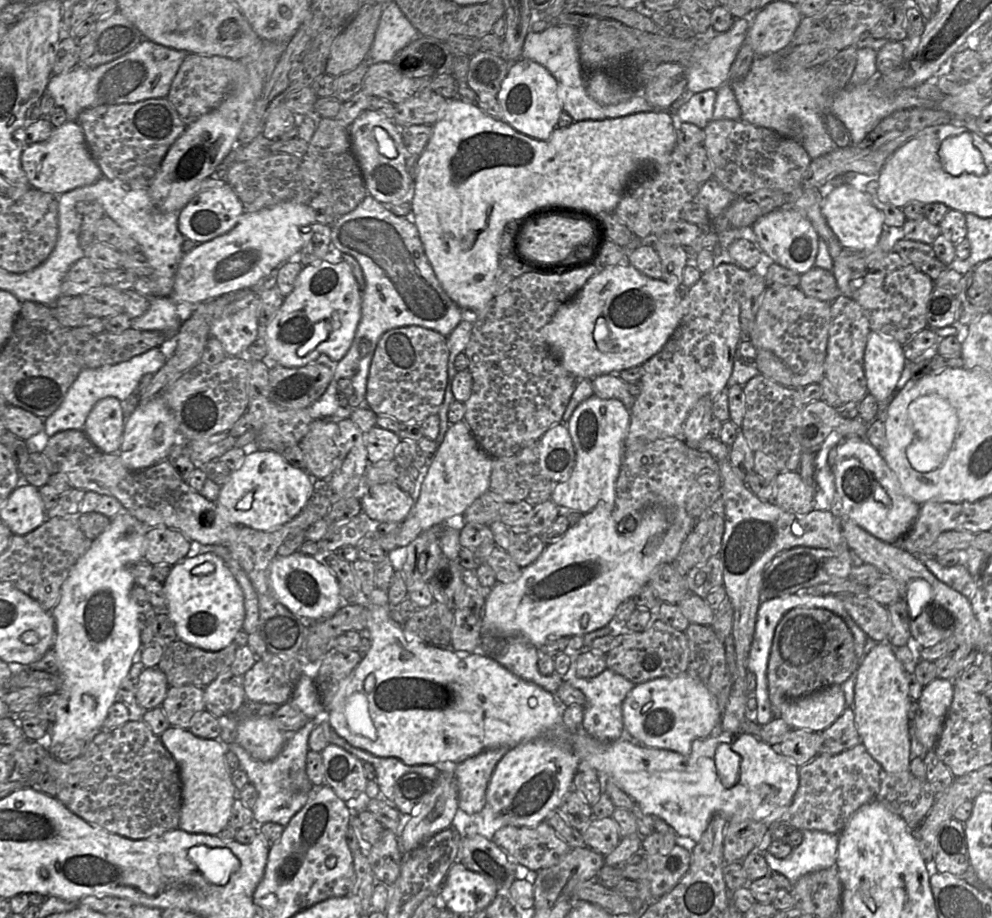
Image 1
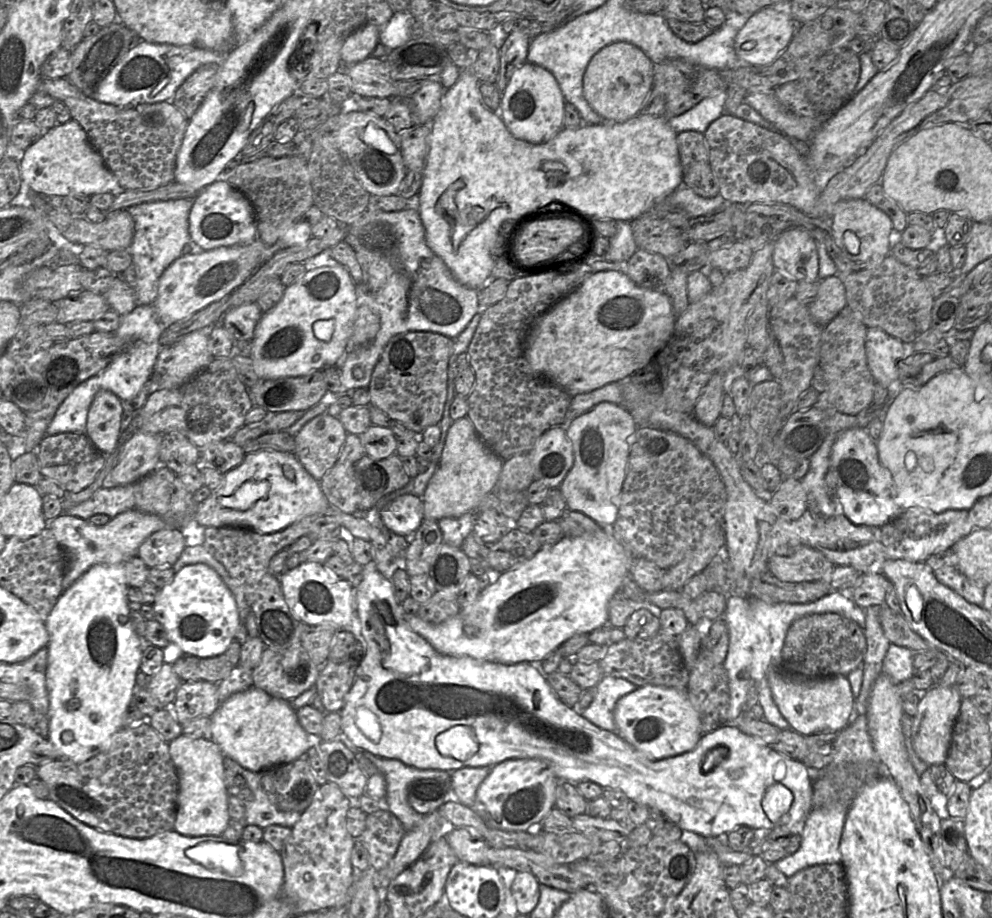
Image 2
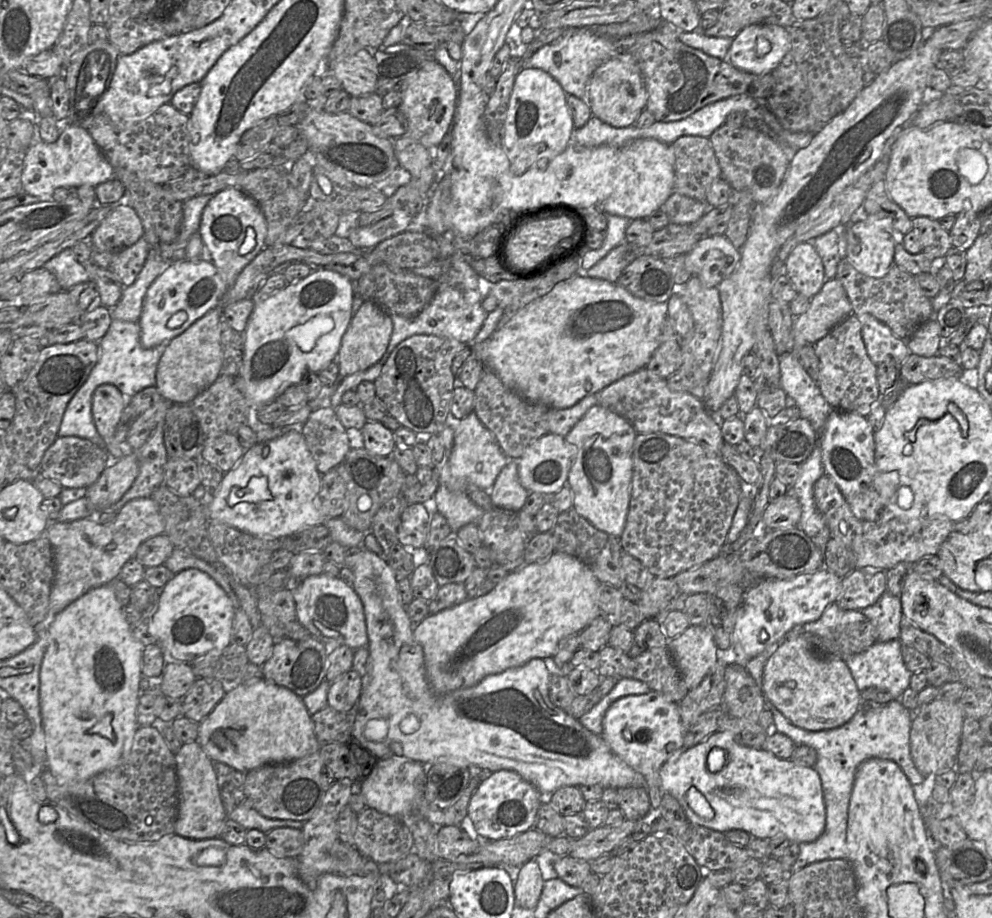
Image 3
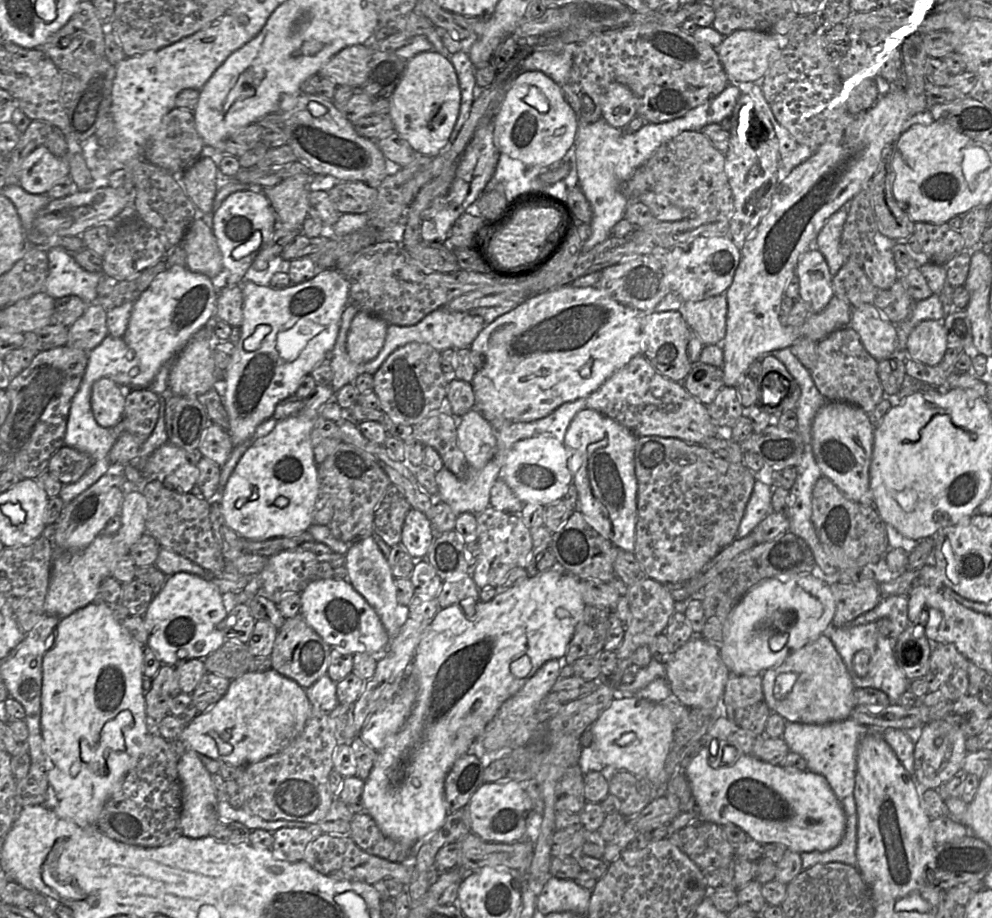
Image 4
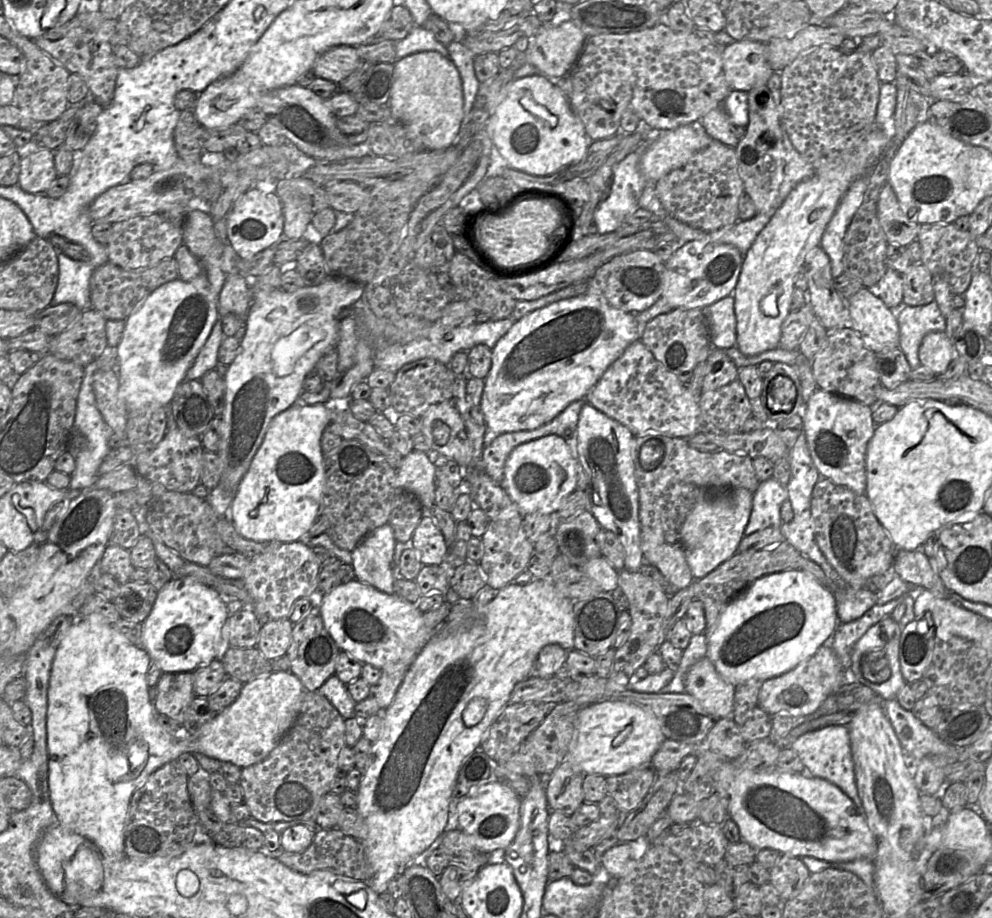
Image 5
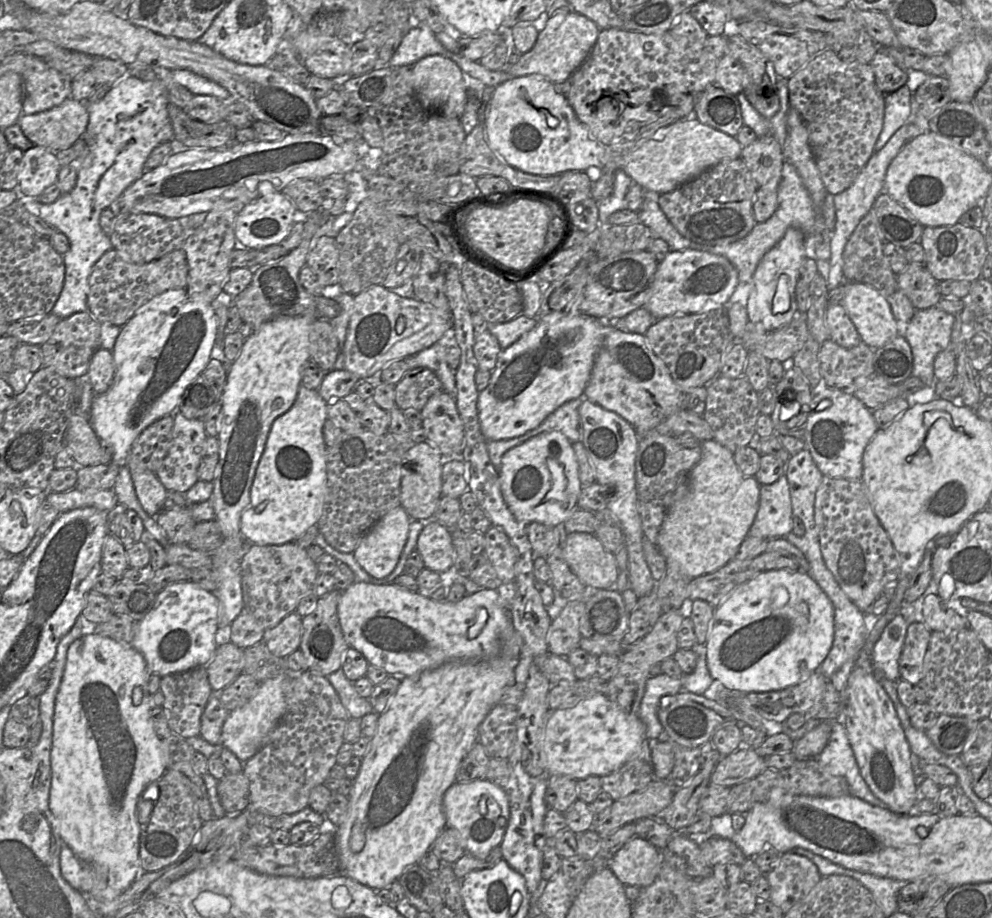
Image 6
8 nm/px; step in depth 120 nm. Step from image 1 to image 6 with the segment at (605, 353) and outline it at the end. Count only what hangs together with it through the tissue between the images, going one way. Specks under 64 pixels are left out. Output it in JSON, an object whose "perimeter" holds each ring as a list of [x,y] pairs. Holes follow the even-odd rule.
{"perimeter":[[[582,313],[565,316],[555,323],[539,321],[515,343],[503,349],[491,373],[488,386],[478,396],[478,417],[482,434],[487,441],[512,439],[538,427],[551,413],[564,403],[579,397],[587,386],[596,355],[605,338],[605,325],[609,322]]]}

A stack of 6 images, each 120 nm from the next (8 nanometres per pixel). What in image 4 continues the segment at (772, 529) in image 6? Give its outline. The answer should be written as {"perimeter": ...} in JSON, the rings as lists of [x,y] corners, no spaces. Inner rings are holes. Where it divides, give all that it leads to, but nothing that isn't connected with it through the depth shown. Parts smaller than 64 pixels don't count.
{"perimeter":[[[764,475],[755,481],[750,498],[745,507],[737,530],[737,538],[743,538],[752,533],[753,529],[770,513],[772,513],[773,485]]]}

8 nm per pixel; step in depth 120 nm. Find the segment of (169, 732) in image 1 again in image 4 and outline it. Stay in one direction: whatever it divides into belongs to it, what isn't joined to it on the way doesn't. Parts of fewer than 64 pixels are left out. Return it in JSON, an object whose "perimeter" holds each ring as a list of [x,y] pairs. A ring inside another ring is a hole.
{"perimeter":[[[187,751],[180,760],[180,777],[183,789],[183,807],[181,811],[182,836],[198,839],[210,836],[219,821],[218,797],[213,785],[213,776],[205,767],[199,755]]]}

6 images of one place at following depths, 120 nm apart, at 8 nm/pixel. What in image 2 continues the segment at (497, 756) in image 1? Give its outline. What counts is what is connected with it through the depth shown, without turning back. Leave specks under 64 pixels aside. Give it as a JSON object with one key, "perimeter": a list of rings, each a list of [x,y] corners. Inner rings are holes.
{"perimeter":[[[464,767],[451,773],[453,797],[459,803],[472,807],[478,787],[488,776],[491,767]]]}

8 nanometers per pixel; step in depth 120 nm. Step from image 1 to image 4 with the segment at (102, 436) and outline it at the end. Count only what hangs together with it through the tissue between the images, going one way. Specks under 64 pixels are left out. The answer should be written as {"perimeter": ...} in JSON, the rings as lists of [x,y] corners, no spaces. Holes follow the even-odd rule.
{"perimeter":[[[103,377],[97,380],[93,384],[92,388],[92,395],[91,395],[91,405],[94,418],[96,422],[104,428],[111,429],[113,428],[121,419],[124,419],[124,411],[125,411],[125,403],[126,403],[126,390],[131,389],[124,389],[120,385],[118,385],[115,381],[108,377]]]}

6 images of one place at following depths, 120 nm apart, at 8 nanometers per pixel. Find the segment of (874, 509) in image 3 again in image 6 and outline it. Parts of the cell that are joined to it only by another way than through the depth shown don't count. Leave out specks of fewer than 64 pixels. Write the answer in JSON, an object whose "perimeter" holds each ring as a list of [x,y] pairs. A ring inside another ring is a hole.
{"perimeter":[[[829,387],[813,395],[810,410],[804,441],[819,471],[835,479],[862,480],[863,453],[878,430],[873,411],[851,392]],[[822,400],[830,400],[831,405],[814,411]]]}

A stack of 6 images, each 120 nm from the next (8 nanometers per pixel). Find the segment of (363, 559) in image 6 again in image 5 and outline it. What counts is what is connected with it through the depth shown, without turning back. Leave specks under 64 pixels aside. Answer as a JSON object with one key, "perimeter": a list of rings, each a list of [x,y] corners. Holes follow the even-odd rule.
{"perimeter":[[[388,523],[370,532],[351,551],[351,566],[356,579],[381,592],[394,593],[393,556],[396,542]]]}

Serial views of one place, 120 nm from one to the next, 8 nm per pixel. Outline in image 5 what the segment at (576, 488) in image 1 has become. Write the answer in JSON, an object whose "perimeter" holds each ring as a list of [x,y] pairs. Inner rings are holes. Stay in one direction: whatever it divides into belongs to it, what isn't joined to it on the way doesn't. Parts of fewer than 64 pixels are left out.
{"perimeter":[[[586,402],[576,428],[577,452],[588,478],[590,511],[600,525],[617,535],[625,551],[625,569],[638,572],[644,564],[639,520],[639,493],[635,477],[635,439],[624,425]]]}

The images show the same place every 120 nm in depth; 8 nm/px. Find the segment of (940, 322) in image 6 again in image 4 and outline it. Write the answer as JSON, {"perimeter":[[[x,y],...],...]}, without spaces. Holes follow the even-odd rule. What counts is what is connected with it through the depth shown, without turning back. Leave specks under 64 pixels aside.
{"perimeter":[[[932,294],[925,300],[915,302],[910,316],[896,325],[899,349],[906,351],[908,336],[921,321],[938,320],[943,322],[943,315],[943,307],[938,294]]]}

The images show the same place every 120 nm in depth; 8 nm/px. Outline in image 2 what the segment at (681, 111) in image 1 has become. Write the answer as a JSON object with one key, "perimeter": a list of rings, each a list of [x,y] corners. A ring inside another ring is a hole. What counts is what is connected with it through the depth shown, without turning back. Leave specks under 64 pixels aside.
{"perimeter":[[[726,91],[712,94],[677,116],[667,116],[671,128],[680,133],[693,130],[704,134],[709,125],[725,112]]]}

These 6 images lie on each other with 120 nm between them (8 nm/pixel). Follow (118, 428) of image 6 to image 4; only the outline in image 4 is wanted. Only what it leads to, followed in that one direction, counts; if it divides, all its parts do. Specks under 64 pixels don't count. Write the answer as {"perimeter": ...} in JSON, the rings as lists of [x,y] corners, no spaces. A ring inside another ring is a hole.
{"perimeter":[[[169,266],[154,278],[134,302],[123,336],[136,358],[136,367],[130,371],[131,387],[149,388],[160,368],[172,362],[190,339],[215,317],[218,293],[213,279],[186,266]]]}

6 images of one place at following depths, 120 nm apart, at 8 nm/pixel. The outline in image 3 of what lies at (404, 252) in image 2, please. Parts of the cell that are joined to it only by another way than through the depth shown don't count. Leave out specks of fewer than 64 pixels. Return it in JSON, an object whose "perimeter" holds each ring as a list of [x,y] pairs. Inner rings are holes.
{"perimeter":[[[446,232],[433,237],[439,247],[438,258],[449,259],[449,270],[436,280],[438,287],[433,299],[413,319],[404,318],[396,314],[390,315],[393,330],[386,352],[376,364],[367,370],[348,375],[341,381],[337,381],[337,388],[328,401],[330,408],[334,409],[342,404],[343,394],[349,390],[355,390],[362,381],[374,382],[391,352],[403,340],[413,335],[435,335],[456,339],[468,345],[481,330],[488,313],[482,307],[482,294],[479,288],[480,276],[470,265],[470,258],[466,256],[465,252],[456,249],[454,245],[454,234],[452,232]]]}

